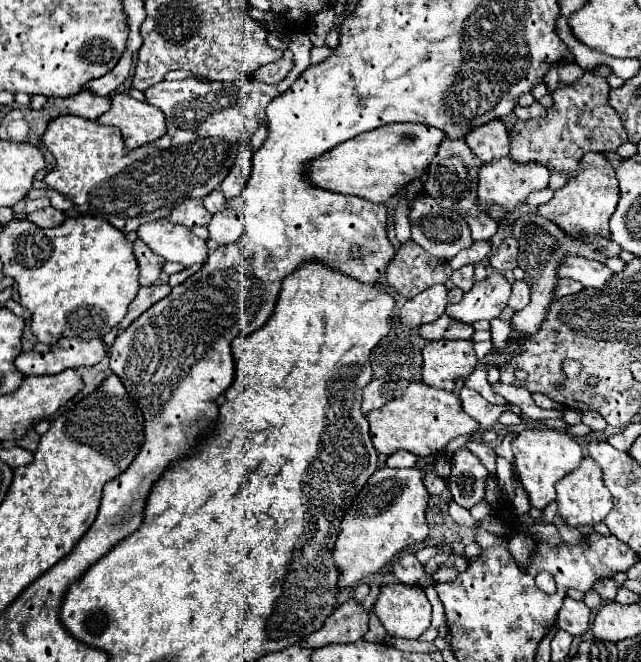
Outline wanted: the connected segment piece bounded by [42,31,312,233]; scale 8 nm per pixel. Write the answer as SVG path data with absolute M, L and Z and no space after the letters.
M296 31L290 35L290 51L296 55L296 65L290 71L290 75L278 83L278 85L264 85L256 79L240 79L232 83L222 81L198 81L198 79L184 79L184 81L162 81L150 89L146 89L146 101L160 107L168 119L168 131L162 139L142 145L140 149L126 151L122 143L122 135L116 127L102 127L94 121L74 117L74 115L62 115L48 123L42 143L48 147L48 151L56 159L56 167L44 177L46 185L68 199L74 201L74 207L80 213L90 213L94 217L102 217L108 223L112 223L122 233L136 231L142 223L156 221L162 217L168 217L170 211L194 197L202 199L210 195L210 191L218 189L222 179L230 173L230 167L234 165L234 159L238 155L238 143L242 143L242 135L254 135L262 123L266 123L266 107L268 103L290 89L290 85L304 73L304 69L310 67L310 49L312 41L306 33Z

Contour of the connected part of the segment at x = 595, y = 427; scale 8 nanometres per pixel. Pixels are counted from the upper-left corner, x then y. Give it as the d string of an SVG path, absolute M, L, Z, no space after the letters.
M584 411L582 413L582 423L588 425L592 431L604 431L606 429L606 421L596 411Z

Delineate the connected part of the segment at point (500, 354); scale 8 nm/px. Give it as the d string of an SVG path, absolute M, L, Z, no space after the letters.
M536 209L528 211L528 213L522 213L512 223L512 237L518 239L518 243L520 243L518 267L526 273L524 281L530 285L532 299L530 299L530 303L522 311L516 311L512 315L512 331L510 331L510 337L508 337L506 345L500 347L500 349L492 349L482 359L486 363L486 367L496 365L498 369L502 369L506 363L510 363L510 359L514 359L514 355L518 355L518 351L522 351L522 339L534 335L534 331L538 331L540 325L544 323L546 311L550 311L550 303L554 301L554 291L556 291L556 287L560 283L558 263L562 263L562 259L566 259L566 255L582 255L586 259L596 259L596 261L604 263L610 257L618 257L620 251L622 251L614 243L614 239L610 239L610 237L594 237L594 241L578 241L576 237L570 237L566 231L562 231L550 219L538 215Z

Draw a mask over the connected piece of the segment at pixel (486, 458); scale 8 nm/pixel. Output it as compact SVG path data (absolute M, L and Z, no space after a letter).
M470 441L470 443L466 443L466 447L470 449L470 451L474 451L476 449L476 455L486 463L486 467L492 471L492 463L496 461L496 453L494 453L494 449L488 445L488 443L476 443L476 441Z

